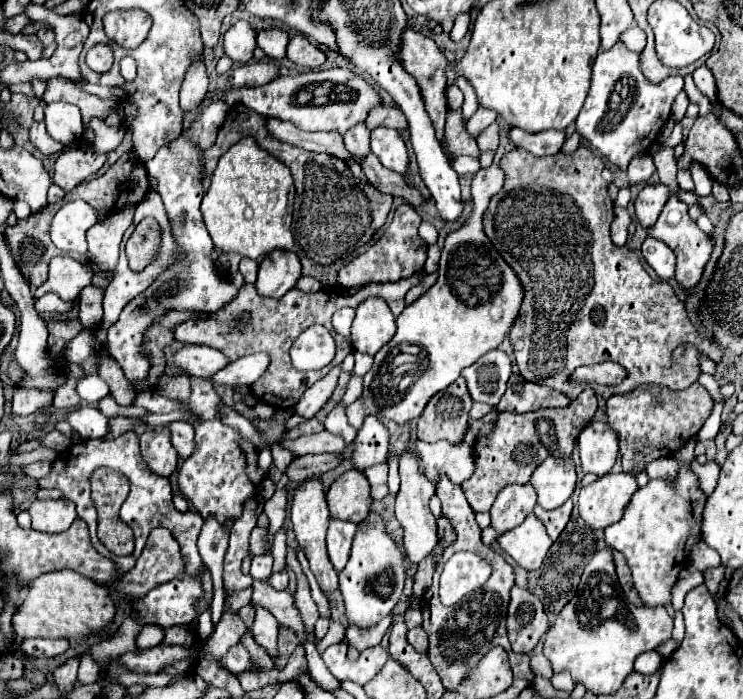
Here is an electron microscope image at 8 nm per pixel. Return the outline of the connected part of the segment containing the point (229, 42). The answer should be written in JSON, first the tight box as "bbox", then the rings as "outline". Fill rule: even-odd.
{"bbox":[224,20,256,64],"outline":[[[238,20],[224,34],[224,50],[234,62],[246,64],[254,56],[256,46],[256,30],[246,20]]]}

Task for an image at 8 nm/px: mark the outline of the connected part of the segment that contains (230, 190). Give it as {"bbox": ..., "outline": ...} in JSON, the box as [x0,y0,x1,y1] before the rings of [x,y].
{"bbox":[202,138,305,260],"outline":[[[242,138],[218,160],[212,184],[202,200],[204,222],[214,246],[222,252],[238,252],[254,260],[276,248],[294,250],[299,257],[305,255],[290,232],[295,196],[290,168],[262,150],[254,138]]]}

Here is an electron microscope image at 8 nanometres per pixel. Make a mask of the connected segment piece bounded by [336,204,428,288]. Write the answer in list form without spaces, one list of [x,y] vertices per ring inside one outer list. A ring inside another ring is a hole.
[[[410,204],[398,206],[390,226],[384,230],[384,236],[374,246],[370,246],[364,254],[346,262],[338,270],[336,282],[342,288],[352,288],[352,286],[370,284],[370,282],[398,282],[402,278],[408,278],[408,276],[420,272],[424,268],[426,252],[428,252],[428,244],[418,236],[420,222],[422,222],[420,214]]]

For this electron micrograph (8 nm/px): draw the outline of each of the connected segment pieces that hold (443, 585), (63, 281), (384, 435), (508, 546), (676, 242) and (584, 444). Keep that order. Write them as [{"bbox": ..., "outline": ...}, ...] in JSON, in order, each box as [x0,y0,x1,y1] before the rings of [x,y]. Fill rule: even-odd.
[{"bbox":[440,552,490,606],"outline":[[[456,552],[442,570],[440,576],[440,600],[444,606],[456,604],[462,596],[470,594],[486,578],[490,578],[490,564],[474,552]]]},{"bbox":[34,256,92,300],"outline":[[[58,256],[50,262],[50,276],[46,284],[34,290],[34,298],[40,298],[48,292],[54,292],[66,300],[74,300],[82,288],[92,284],[92,268],[68,258],[68,256]]]},{"bbox":[352,416,388,470],"outline":[[[368,416],[354,440],[352,462],[356,468],[366,470],[374,464],[382,464],[386,460],[386,452],[388,452],[388,430],[378,418]]]},{"bbox":[498,514,552,570],"outline":[[[528,514],[520,526],[504,532],[498,538],[498,544],[522,568],[536,570],[544,562],[548,548],[552,546],[552,540],[546,534],[546,528],[542,526],[542,522],[534,514]]]},{"bbox":[650,196,714,294],"outline":[[[670,196],[670,200],[666,202],[658,222],[650,228],[650,236],[654,236],[656,240],[662,240],[670,250],[674,250],[676,260],[678,260],[678,264],[676,264],[676,280],[678,280],[678,284],[682,286],[682,290],[686,294],[692,294],[696,284],[700,282],[700,278],[704,274],[704,268],[706,268],[710,256],[712,256],[712,248],[714,248],[712,238],[706,232],[702,232],[696,226],[696,222],[690,220],[688,206],[676,196]]]},{"bbox":[578,422,618,476],"outline":[[[590,422],[578,436],[584,472],[604,476],[618,456],[618,434],[606,422]]]}]

